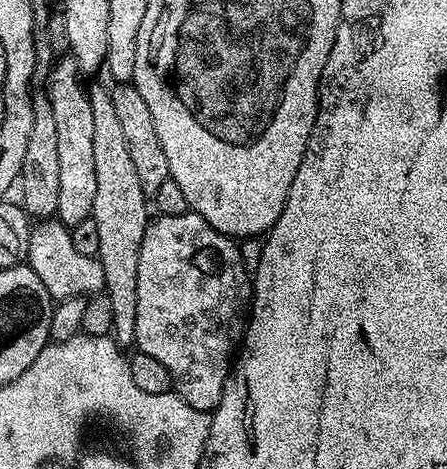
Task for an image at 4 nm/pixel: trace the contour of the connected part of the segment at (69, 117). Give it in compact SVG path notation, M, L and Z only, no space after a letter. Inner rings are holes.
M70 55L60 56L52 64L51 74L47 77L49 107L53 107L53 116L57 123L57 151L59 153L59 177L61 179L61 191L57 198L57 217L68 227L81 223L81 219L92 216L97 192L96 168L93 167L93 114L88 90L85 88L85 82L83 83L82 79L84 80L81 76L79 64Z

